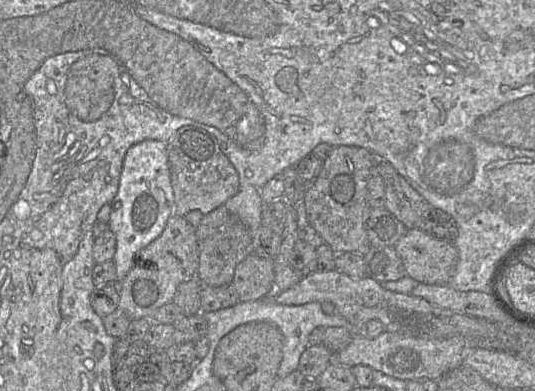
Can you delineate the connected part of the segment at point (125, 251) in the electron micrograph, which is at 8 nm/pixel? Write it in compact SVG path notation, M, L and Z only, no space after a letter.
M144 140L132 145L126 152L118 192L112 202L110 228L116 236L116 252L113 262L116 266L116 283L120 283L132 267L137 253L155 240L164 230L166 223L174 215L174 193L171 185L167 144L158 140Z

